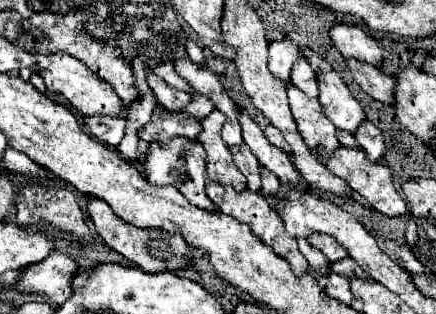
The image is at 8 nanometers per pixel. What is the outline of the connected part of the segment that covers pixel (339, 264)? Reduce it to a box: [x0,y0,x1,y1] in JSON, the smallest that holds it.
[328,257,370,279]

